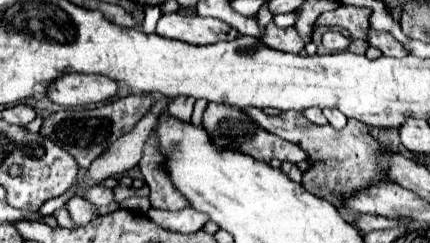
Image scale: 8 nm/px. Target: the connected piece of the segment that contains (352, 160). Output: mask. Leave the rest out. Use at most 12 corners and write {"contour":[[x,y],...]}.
{"contour":[[242,108],[270,134],[306,150],[302,186],[340,208],[384,180],[382,146],[350,118],[342,130],[304,112]]}

